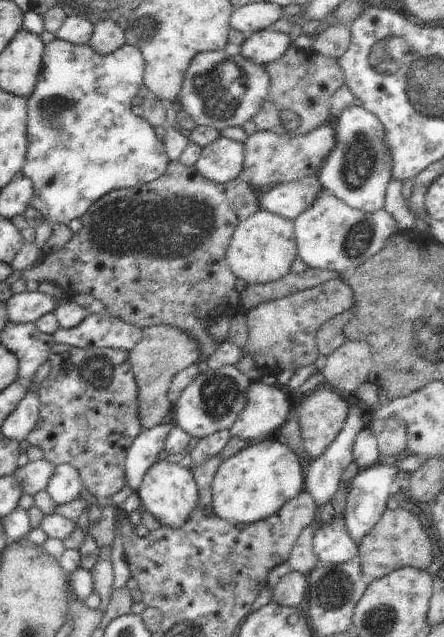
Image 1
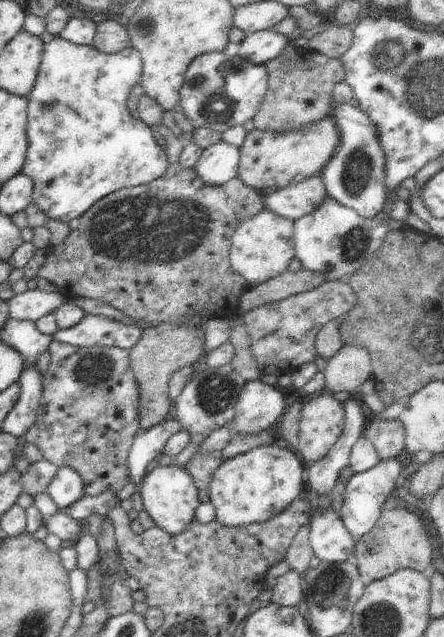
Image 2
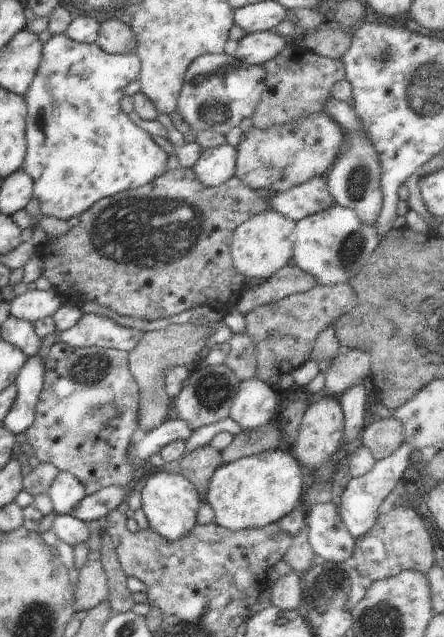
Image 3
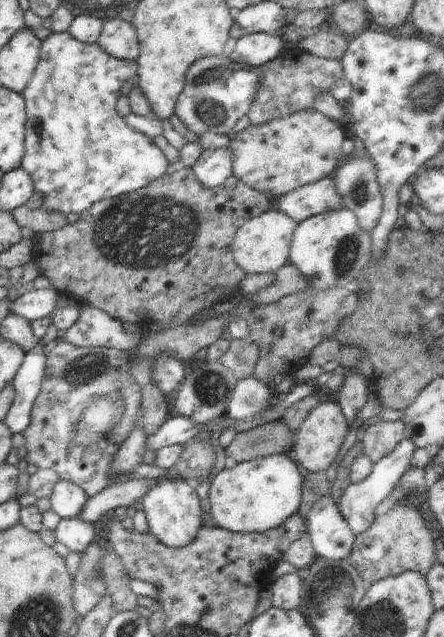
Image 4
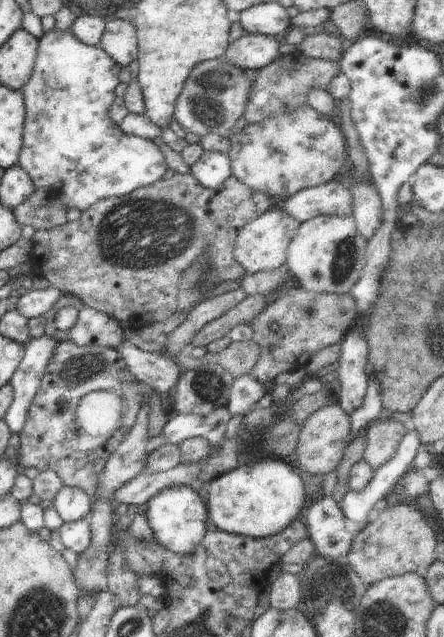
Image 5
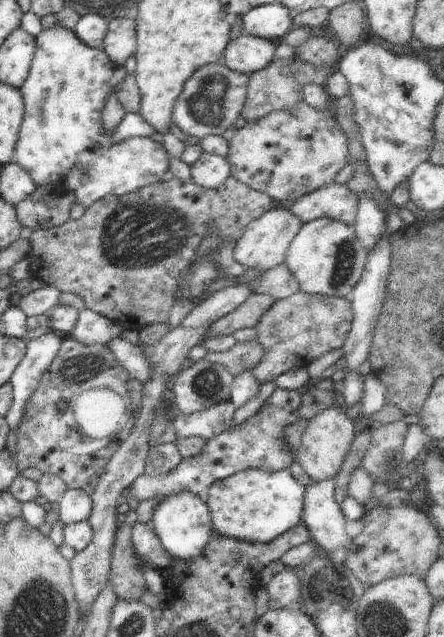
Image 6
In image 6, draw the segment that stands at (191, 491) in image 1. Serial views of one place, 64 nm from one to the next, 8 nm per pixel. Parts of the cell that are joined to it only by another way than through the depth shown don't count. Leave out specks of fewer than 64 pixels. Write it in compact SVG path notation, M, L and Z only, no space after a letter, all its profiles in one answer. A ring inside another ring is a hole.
M191 492L165 496L154 511L150 526L158 535L166 552L180 561L195 561L214 536L210 509L204 497Z

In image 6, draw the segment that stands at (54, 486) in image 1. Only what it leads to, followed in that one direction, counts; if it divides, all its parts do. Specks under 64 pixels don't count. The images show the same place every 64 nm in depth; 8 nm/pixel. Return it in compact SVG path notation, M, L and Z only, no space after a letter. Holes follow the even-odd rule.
M68 489L59 500L59 520L63 526L88 521L93 509L91 495L80 489Z

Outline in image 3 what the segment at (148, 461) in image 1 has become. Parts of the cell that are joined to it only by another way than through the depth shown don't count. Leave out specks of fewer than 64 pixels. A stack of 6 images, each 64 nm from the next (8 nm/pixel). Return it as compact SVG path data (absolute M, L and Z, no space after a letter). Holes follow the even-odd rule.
M180 417L177 419L167 418L149 433L141 434L138 437L138 444L135 444L135 458L130 463L135 468L144 466L146 459L152 454L158 454L167 444L174 441L185 441L192 436L191 426L186 424Z

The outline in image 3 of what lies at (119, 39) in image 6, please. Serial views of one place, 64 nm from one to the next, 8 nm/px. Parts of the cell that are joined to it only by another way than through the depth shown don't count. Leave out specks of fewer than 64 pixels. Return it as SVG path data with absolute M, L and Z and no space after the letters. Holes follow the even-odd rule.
M105 18L105 19L104 19L104 20L102 20L102 24L101 24L101 27L100 27L100 30L99 30L99 33L98 33L98 36L97 36L97 39L96 39L96 40L95 40L95 43L96 43L96 44L97 44L97 45L98 45L98 46L99 46L99 47L100 47L100 48L101 48L101 49L102 49L102 50L104 50L104 52L105 52L105 53L112 53L112 54L115 54L115 55L123 55L123 54L124 54L124 53L128 53L128 52L136 52L136 50L137 50L137 49L136 49L136 40L135 40L135 34L134 34L134 33L133 33L133 32L132 32L132 27L131 27L131 26L130 26L130 23L131 23L131 21L132 21L132 18L130 18L130 22L122 22L122 18L120 18L120 19L118 19L118 18Z

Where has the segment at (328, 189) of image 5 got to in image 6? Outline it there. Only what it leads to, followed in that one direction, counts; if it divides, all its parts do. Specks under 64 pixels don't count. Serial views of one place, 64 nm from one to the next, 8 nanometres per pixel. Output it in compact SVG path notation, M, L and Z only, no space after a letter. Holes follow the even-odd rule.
M331 184L329 187L322 187L314 192L302 195L290 208L305 225L320 217L329 217L332 220L354 227L357 221L357 208L359 196L354 194L347 185Z

